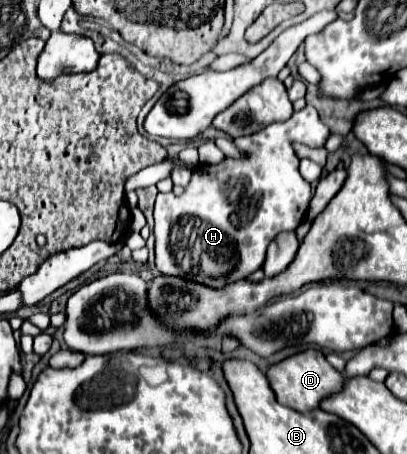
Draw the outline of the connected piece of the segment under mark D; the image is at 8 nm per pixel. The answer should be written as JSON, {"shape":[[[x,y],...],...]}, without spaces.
{"shape":[[[306,349],[300,351],[296,355],[290,355],[286,359],[282,359],[280,363],[274,363],[268,367],[266,377],[270,381],[270,387],[274,387],[276,399],[278,403],[296,409],[296,411],[312,411],[320,405],[320,401],[336,391],[342,389],[344,385],[344,377],[342,373],[338,373],[322,355],[320,349]]]}

